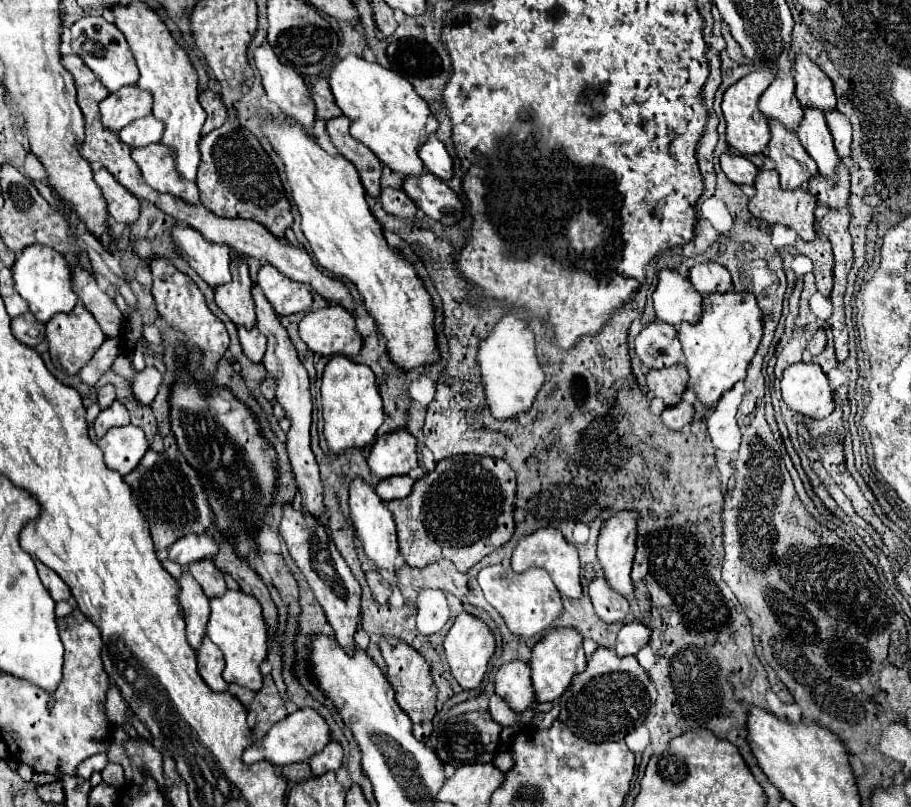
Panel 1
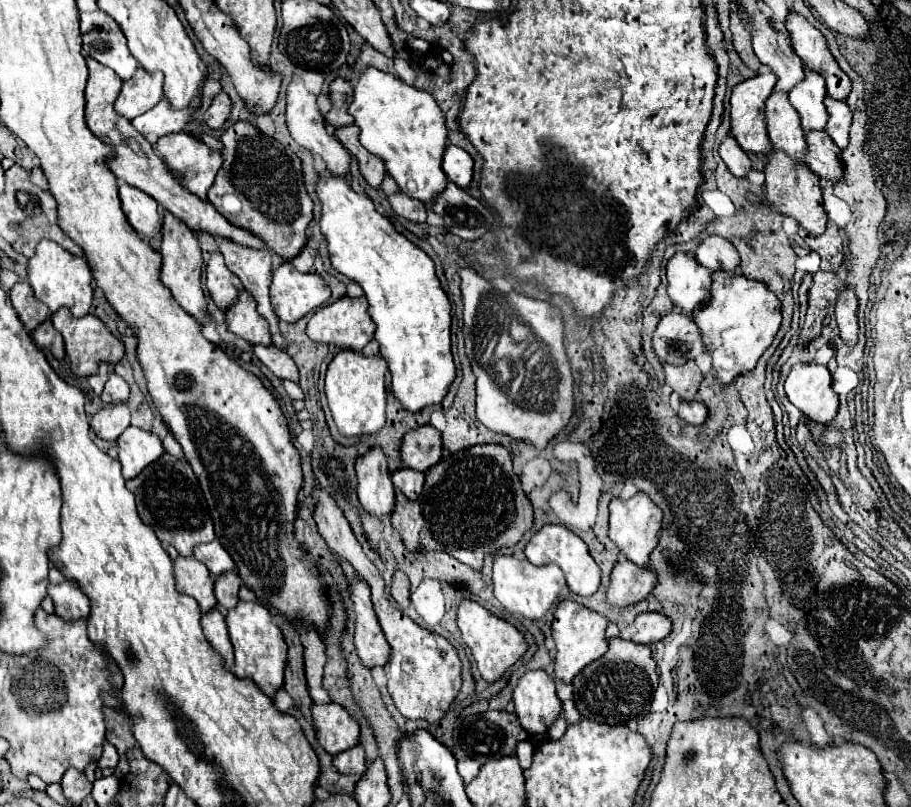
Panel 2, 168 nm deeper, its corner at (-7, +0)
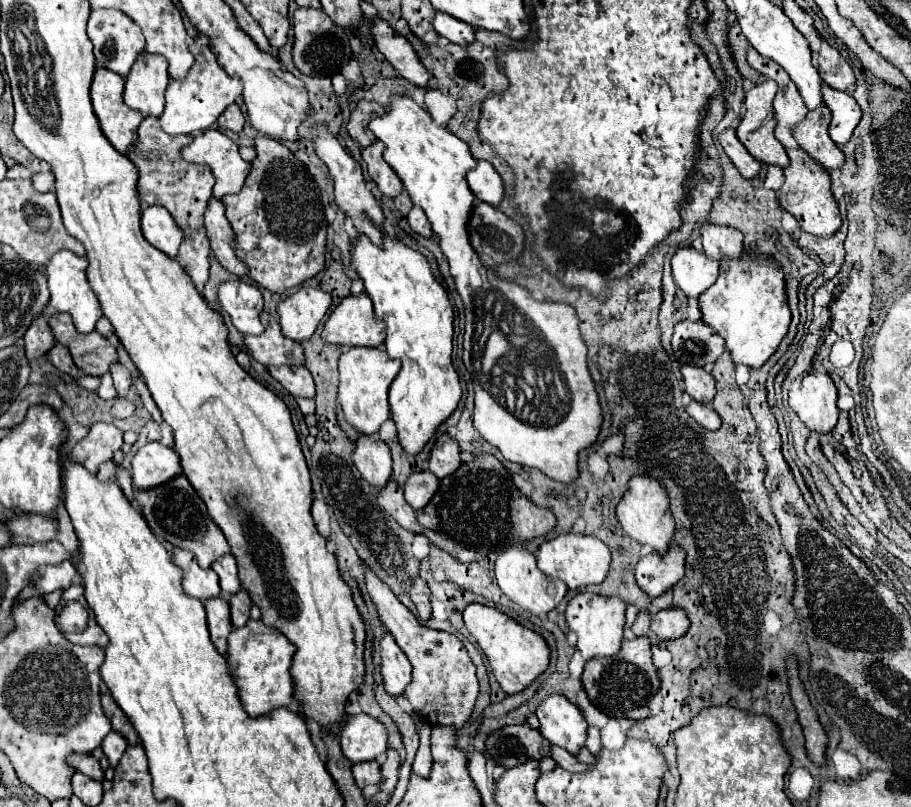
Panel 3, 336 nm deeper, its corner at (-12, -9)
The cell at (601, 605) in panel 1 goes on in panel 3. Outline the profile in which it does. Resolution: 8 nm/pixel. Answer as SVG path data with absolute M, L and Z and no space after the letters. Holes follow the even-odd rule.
M670 546L664 556L648 554L644 556L634 570L636 584L648 596L660 596L670 590L684 576L684 550Z

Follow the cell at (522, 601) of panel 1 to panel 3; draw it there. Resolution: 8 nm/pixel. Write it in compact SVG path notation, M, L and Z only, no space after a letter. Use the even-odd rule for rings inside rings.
M522 544L506 548L498 556L498 560L494 564L494 572L496 572L496 582L502 588L502 592L508 596L508 600L512 604L516 604L518 608L522 608L528 614L538 616L538 618L544 618L550 610L554 610L562 602L562 598L566 596L566 592L568 592L568 588L566 588L564 582L548 578L546 574L542 574L538 570L534 554L530 554Z

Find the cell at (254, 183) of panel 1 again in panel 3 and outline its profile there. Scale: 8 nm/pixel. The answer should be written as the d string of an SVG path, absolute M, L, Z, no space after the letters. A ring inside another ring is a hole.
M256 138L256 158L238 194L224 196L226 218L234 230L236 254L250 268L250 278L270 292L286 292L324 268L326 220L320 188L308 168L278 140Z

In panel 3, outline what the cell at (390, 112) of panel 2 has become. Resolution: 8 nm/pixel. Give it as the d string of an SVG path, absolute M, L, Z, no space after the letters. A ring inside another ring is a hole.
M392 94L390 104L386 106L386 112L370 120L368 130L380 142L384 142L386 146L382 154L384 160L398 174L412 202L426 212L434 232L440 238L442 252L446 254L450 262L450 272L454 276L456 290L462 296L464 314L466 314L462 360L464 360L466 370L470 372L474 392L476 392L474 428L490 444L494 444L504 454L506 460L522 464L522 466L538 468L554 480L572 482L578 476L578 452L594 444L600 424L602 424L602 410L598 404L594 382L586 366L586 346L578 332L578 316L574 308L568 304L560 304L560 302L536 302L526 288L498 278L492 268L486 268L480 262L466 234L466 220L474 204L474 196L466 184L466 172L476 166L476 160L472 158L466 142L456 138L448 128L442 128L440 124L436 124L422 106L418 106L412 98L404 94ZM494 330L500 330L504 334L510 350L506 356L500 356L494 360L494 364L486 366L484 364L486 342ZM512 380L518 386L510 386L508 382Z

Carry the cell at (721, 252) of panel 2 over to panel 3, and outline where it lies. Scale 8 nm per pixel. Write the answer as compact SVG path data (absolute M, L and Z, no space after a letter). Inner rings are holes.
M704 224L700 228L702 232L702 244L706 256L712 256L712 260L722 260L724 256L740 258L744 254L742 246L742 234L728 226L714 226Z

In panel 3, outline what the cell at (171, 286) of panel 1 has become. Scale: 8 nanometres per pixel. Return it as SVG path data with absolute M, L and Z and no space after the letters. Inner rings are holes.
M144 118L138 128L138 142L128 158L136 164L140 178L138 178L138 194L146 204L160 204L164 206L174 222L184 232L184 242L178 252L178 260L184 264L186 274L192 278L198 290L204 290L210 274L210 240L204 228L204 212L208 208L208 200L212 198L214 176L206 166L188 164L180 156L180 148L186 146L192 136L166 136L160 130L158 118Z

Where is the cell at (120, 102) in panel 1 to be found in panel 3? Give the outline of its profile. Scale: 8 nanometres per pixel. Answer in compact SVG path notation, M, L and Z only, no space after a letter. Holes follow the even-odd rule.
M142 52L126 78L124 104L144 116L160 116L164 110L164 92L170 84L168 62L162 56Z

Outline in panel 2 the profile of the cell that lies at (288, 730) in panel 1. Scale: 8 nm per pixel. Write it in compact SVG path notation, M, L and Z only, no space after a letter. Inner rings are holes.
M327 703L313 707L319 745L331 753L343 753L359 743L359 723L341 705Z

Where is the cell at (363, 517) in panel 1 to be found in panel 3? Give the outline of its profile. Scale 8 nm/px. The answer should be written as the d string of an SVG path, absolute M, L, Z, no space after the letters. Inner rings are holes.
M378 434L360 436L352 460L374 492L382 490L390 482L392 458L388 446L378 438Z

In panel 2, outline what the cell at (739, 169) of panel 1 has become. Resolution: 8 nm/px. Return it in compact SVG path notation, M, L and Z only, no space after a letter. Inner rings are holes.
M731 135L725 137L725 141L719 147L719 153L735 177L745 177L751 171L749 155L739 147L739 143L735 143L735 139Z

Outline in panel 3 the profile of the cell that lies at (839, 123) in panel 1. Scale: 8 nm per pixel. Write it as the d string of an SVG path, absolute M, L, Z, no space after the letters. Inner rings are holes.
M826 84L822 86L822 96L824 96L826 106L832 112L828 134L834 140L834 144L844 146L844 144L848 144L848 140L852 138L854 128L860 122L860 116L862 116L860 106L856 104L856 100L850 94L834 90Z

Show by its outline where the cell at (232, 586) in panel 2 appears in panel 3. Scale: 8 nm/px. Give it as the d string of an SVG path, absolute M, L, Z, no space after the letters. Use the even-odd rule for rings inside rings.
M240 590L240 592L236 592L236 596L230 598L230 616L232 616L234 628L240 628L246 624L248 614L250 614L250 606L252 606L252 600L246 590Z

